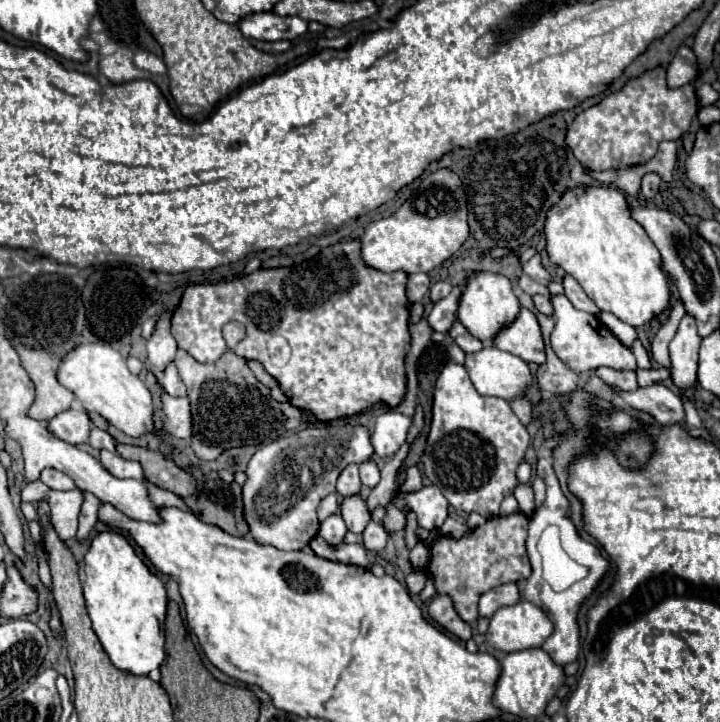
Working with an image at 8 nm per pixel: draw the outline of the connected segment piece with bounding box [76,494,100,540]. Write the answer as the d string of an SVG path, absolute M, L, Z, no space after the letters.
M84 494L84 504L82 504L82 512L80 512L80 526L78 526L78 538L84 540L88 536L88 532L94 528L96 520L98 520L98 508L100 508L100 500L92 494Z

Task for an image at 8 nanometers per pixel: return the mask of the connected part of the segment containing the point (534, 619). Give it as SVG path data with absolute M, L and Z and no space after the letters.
M522 600L514 606L500 608L486 632L486 642L494 650L520 652L528 648L538 648L552 634L552 620L544 610L532 606L532 602Z

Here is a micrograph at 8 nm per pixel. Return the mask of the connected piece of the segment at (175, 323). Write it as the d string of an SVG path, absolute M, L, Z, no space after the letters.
M360 238L356 240L348 240L344 244L338 246L326 246L320 250L320 254L312 260L304 260L302 264L296 266L288 266L288 268L260 268L248 276L236 278L236 280L226 280L226 282L218 282L218 284L194 284L188 286L178 308L174 310L172 316L172 334L178 342L178 348L186 350L188 354L192 354L198 362L216 362L224 352L226 352L226 342L222 338L222 326L226 322L240 322L246 326L246 336L238 342L236 346L236 354L244 356L248 360L258 360L262 362L262 366L266 368L268 374L272 374L282 392L288 396L288 402L294 404L300 410L308 410L312 412L318 420L328 422L328 420L336 420L336 418L348 418L354 414L360 414L368 408L372 408L374 404L384 402L386 406L398 406L406 394L406 372L404 372L404 358L410 350L410 330L408 330L408 320L410 320L410 302L406 298L406 282L408 282L408 274L406 272L380 272L380 270L372 270L370 266L364 266L364 262L360 262Z

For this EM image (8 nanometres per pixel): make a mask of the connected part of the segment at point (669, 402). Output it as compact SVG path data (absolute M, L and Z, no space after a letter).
M654 384L646 388L638 388L636 392L622 392L622 406L624 408L634 408L648 412L652 410L652 416L662 424L662 426L674 426L674 424L684 424L686 414L684 414L684 404L682 398L666 388L664 384Z

